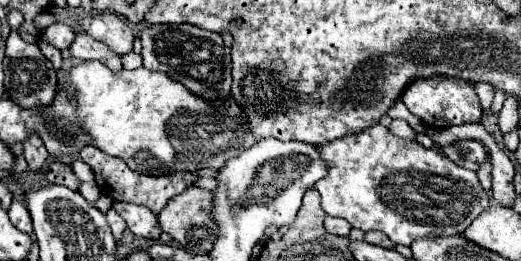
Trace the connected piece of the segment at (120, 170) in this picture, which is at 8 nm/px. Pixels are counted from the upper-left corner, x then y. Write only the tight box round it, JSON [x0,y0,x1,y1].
[79,145,195,213]

